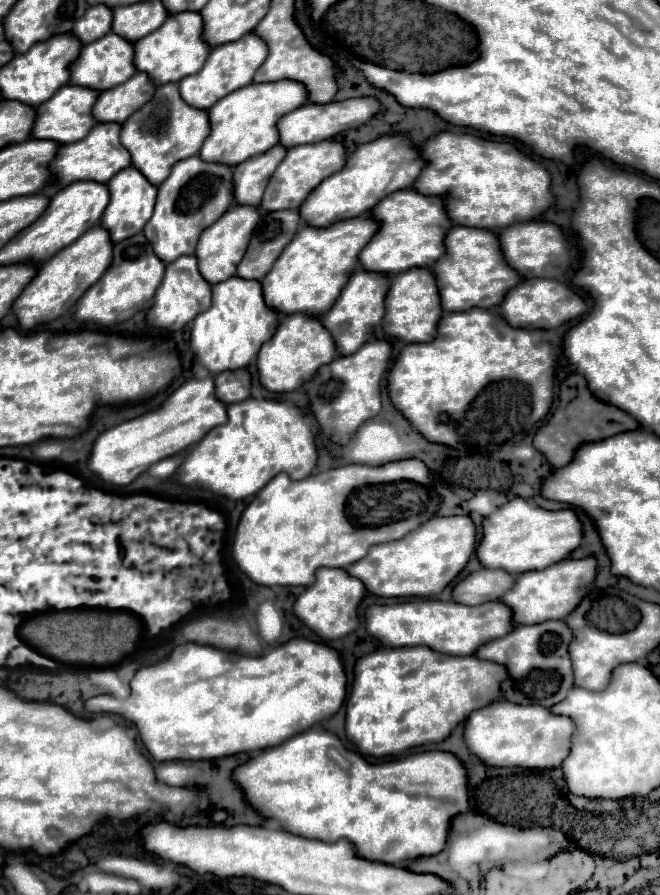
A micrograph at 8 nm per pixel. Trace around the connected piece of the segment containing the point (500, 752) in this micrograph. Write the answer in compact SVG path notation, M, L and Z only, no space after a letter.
M497 700L487 708L475 710L465 722L465 744L487 766L495 768L559 768L571 754L571 736L575 722L569 716L557 716L537 704L511 704Z

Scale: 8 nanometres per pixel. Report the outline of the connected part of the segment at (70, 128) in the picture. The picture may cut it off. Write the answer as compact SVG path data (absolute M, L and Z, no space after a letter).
M75 84L63 86L57 94L53 94L37 108L37 120L31 136L41 140L55 140L59 144L71 144L75 140L81 140L95 124L95 118L91 116L91 104L95 104L95 96L99 96L99 90L91 92L91 88L75 88Z

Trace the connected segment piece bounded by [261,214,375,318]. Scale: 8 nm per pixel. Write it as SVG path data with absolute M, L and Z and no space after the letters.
M367 214L357 216L355 220L341 220L327 228L307 228L307 224L301 224L291 244L261 280L267 306L285 314L305 312L321 318L323 312L335 304L343 284L347 284L351 272L357 268L359 248L371 240L371 232L375 232L375 220L367 220Z

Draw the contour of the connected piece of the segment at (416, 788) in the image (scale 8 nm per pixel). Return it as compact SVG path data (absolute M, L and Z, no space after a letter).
M309 730L291 740L263 750L233 772L243 788L245 800L263 816L279 820L291 834L335 842L347 838L355 844L359 856L385 864L405 864L423 856L439 854L449 836L451 820L469 808L467 768L451 752L417 752L383 764L369 764L361 754L347 750L331 732Z

